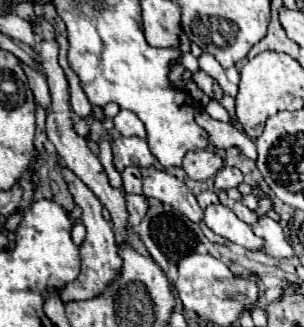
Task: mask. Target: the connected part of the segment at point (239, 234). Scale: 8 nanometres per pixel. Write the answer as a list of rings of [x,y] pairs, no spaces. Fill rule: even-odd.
[[[206,207],[204,209],[204,223],[220,237],[238,243],[250,251],[260,251],[264,247],[264,239],[256,237],[244,221],[240,221],[230,207]]]

